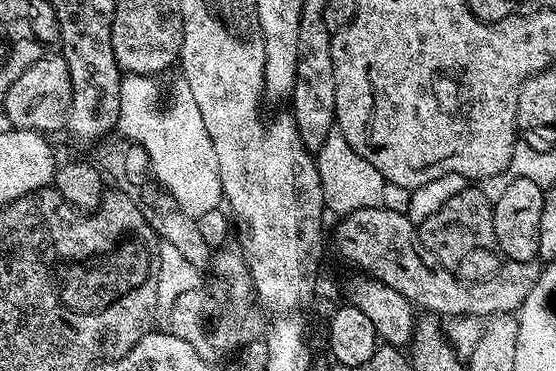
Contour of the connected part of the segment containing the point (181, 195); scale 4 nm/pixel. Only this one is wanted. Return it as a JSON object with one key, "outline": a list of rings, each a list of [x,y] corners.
{"outline":[[[123,75],[117,131],[131,144],[138,144],[146,151],[152,176],[166,187],[163,189],[183,212],[197,218],[201,212],[212,210],[223,203],[224,197],[218,177],[218,155],[212,146],[212,138],[208,138],[208,130],[204,130],[204,118],[200,118],[200,106],[196,106],[192,90],[188,90],[185,82],[178,82],[174,88],[174,97],[162,108],[162,92],[158,89],[158,82],[153,76]]]}

